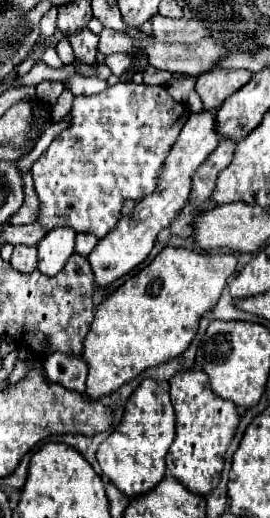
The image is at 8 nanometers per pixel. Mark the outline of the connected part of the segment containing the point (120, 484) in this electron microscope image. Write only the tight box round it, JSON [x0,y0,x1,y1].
[97,379,175,497]

